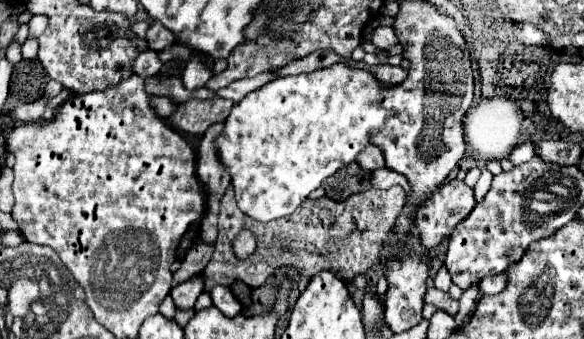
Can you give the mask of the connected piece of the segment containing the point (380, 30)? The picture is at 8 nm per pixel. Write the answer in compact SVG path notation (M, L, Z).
M378 26L374 32L372 32L372 44L380 50L388 50L396 44L396 34L394 30L390 30L388 26Z

